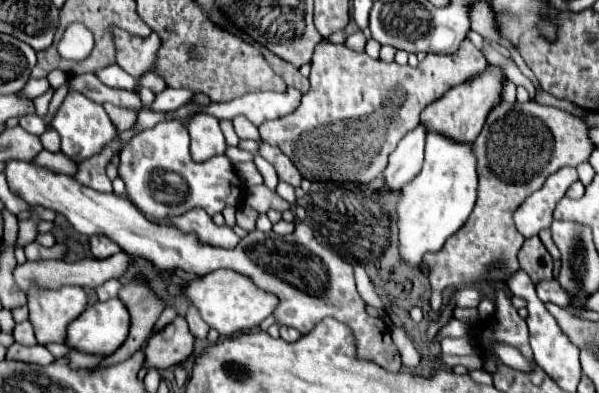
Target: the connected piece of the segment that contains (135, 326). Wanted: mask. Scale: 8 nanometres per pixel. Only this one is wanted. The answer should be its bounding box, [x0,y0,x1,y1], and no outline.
[88,282,164,372]

